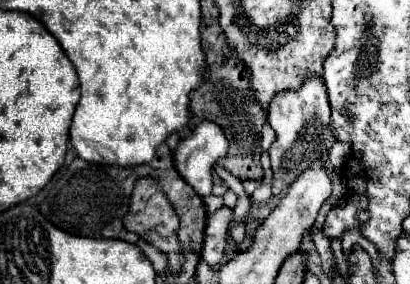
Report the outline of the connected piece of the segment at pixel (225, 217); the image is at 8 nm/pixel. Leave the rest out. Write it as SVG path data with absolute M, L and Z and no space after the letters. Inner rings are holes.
M222 207L216 213L212 213L208 217L208 225L206 225L206 241L204 241L204 249L202 249L202 259L206 259L206 263L216 265L222 261L224 253L226 253L226 241L228 241L228 229L230 229L230 221L232 221L232 211Z

